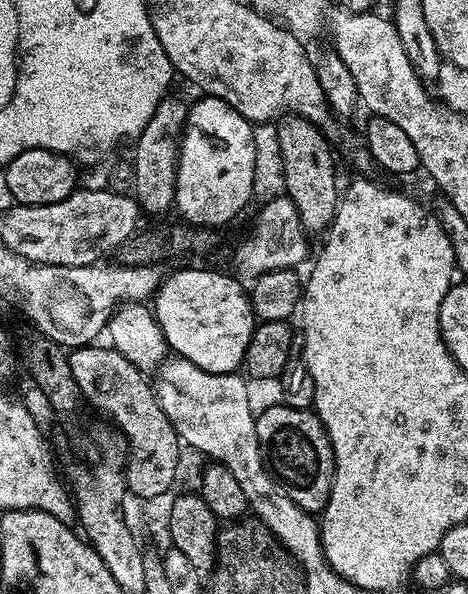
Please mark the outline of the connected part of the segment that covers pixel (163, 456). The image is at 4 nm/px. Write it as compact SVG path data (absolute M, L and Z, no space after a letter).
M113 346L75 347L69 352L72 365L72 377L76 377L76 385L80 385L80 393L87 404L91 403L102 415L111 419L109 422L120 432L125 446L128 448L126 456L126 490L136 497L152 501L160 493L171 490L175 485L174 478L178 475L178 447L180 440L176 429L172 429L172 421L164 417L164 409L160 409L160 401L154 395L151 380L128 361L128 357L114 350Z

